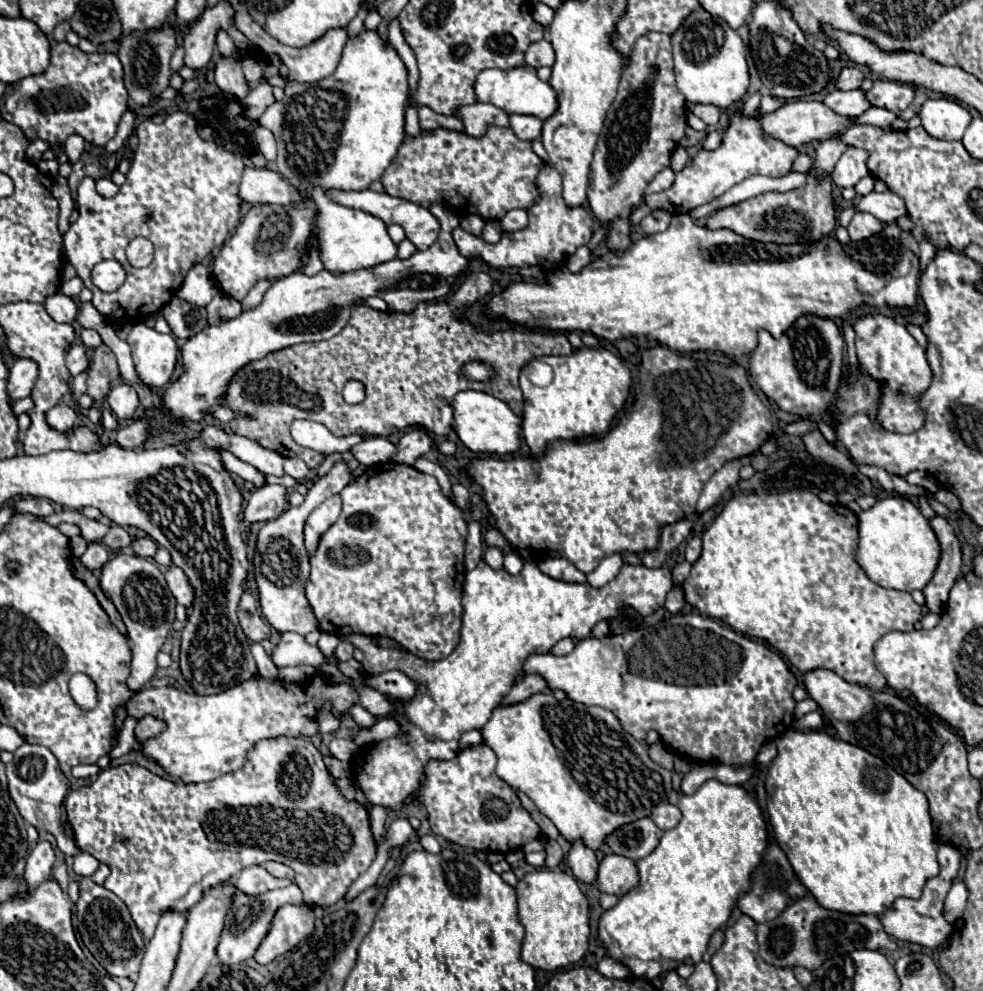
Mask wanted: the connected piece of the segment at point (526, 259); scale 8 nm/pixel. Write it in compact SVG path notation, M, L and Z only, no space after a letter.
M546 166L536 182L542 196L532 208L528 208L528 218L530 218L528 228L518 232L504 232L498 244L488 244L482 238L476 238L464 232L462 228L456 228L452 234L458 250L466 258L482 258L484 262L496 268L542 266L546 270L552 270L558 268L570 254L574 254L578 246L588 244L592 238L592 214L584 206L570 208L564 204L560 194L560 174L552 166Z

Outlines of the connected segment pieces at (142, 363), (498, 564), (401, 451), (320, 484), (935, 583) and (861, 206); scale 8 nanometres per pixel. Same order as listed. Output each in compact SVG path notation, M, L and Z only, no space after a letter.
M134 324L126 342L132 350L136 372L142 382L150 388L164 386L170 380L178 360L178 346L174 338L144 324Z
M488 548L486 554L484 554L484 560L486 560L488 566L492 566L494 570L500 570L500 568L502 568L502 558L504 558L504 554L502 554L498 548Z
M412 430L412 432L404 434L400 444L396 446L394 462L412 466L416 462L416 458L428 454L432 448L434 448L434 438L430 434L426 434L424 430Z
M338 462L332 466L332 472L328 476L316 480L308 494L304 496L304 502L300 506L284 510L278 518L264 522L264 526L258 532L256 552L254 552L254 576L258 584L258 598L262 616L278 630L278 632L300 632L308 634L312 630L318 630L316 616L312 612L312 606L306 600L306 582L310 576L310 560L308 552L304 548L304 524L310 512L322 504L328 496L338 494L350 480L350 472L346 464Z
M936 516L930 520L930 526L936 532L936 538L940 542L940 562L938 562L938 568L936 568L932 580L922 590L922 594L926 598L928 612L942 614L942 610L948 602L948 592L950 592L952 584L956 582L956 578L962 574L960 572L960 566L962 566L960 542L948 520Z
M886 190L886 192L870 192L862 198L858 198L860 202L856 204L858 212L868 212L872 216L876 216L880 222L890 224L892 220L898 220L900 216L906 214L906 206L904 200L900 196L896 196L894 192Z

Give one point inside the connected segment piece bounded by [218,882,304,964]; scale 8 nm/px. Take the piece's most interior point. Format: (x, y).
(247, 922)

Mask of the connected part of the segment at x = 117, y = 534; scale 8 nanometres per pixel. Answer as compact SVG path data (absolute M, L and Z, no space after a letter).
M110 526L108 534L100 542L112 550L120 550L120 548L130 546L130 534L120 526Z

